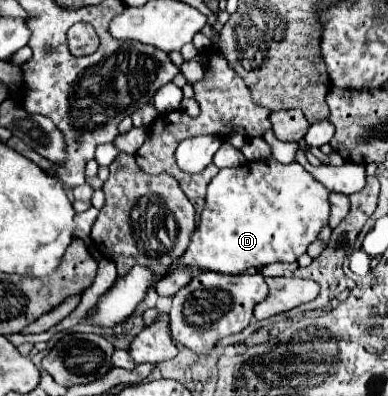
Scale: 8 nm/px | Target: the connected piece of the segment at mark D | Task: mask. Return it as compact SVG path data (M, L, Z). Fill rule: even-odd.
M268 159L220 169L208 185L200 225L180 263L230 275L276 261L292 263L306 253L306 247L328 223L328 193L300 163L282 165Z

